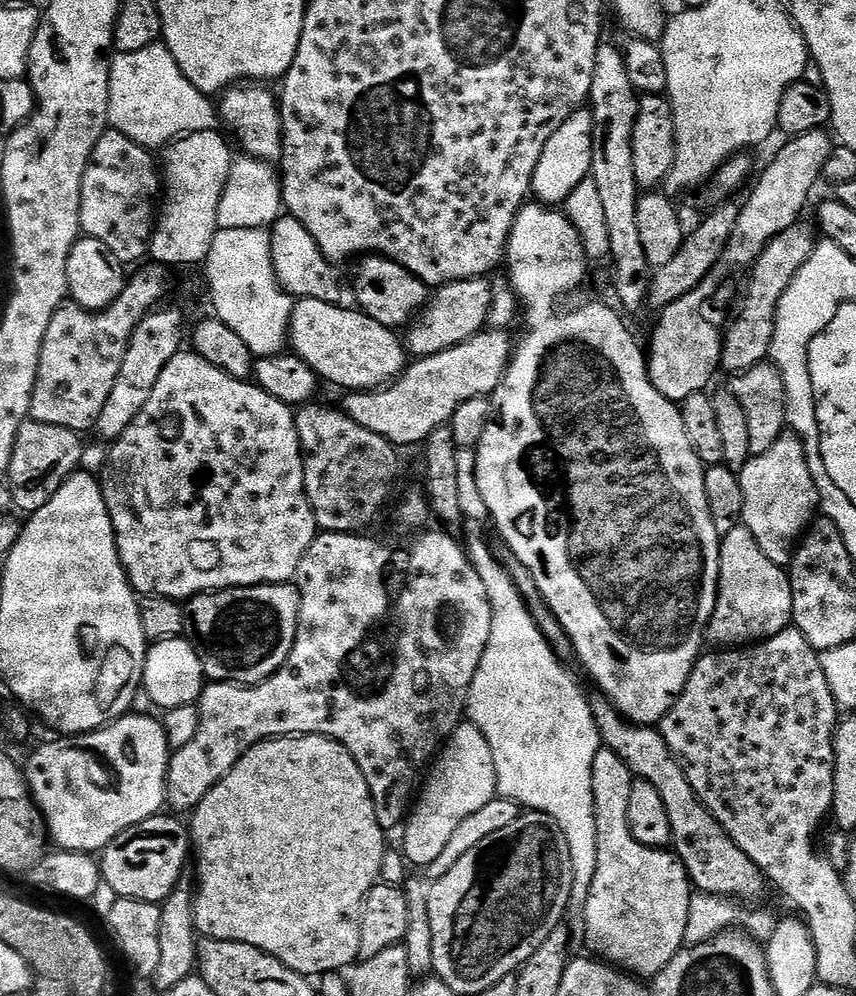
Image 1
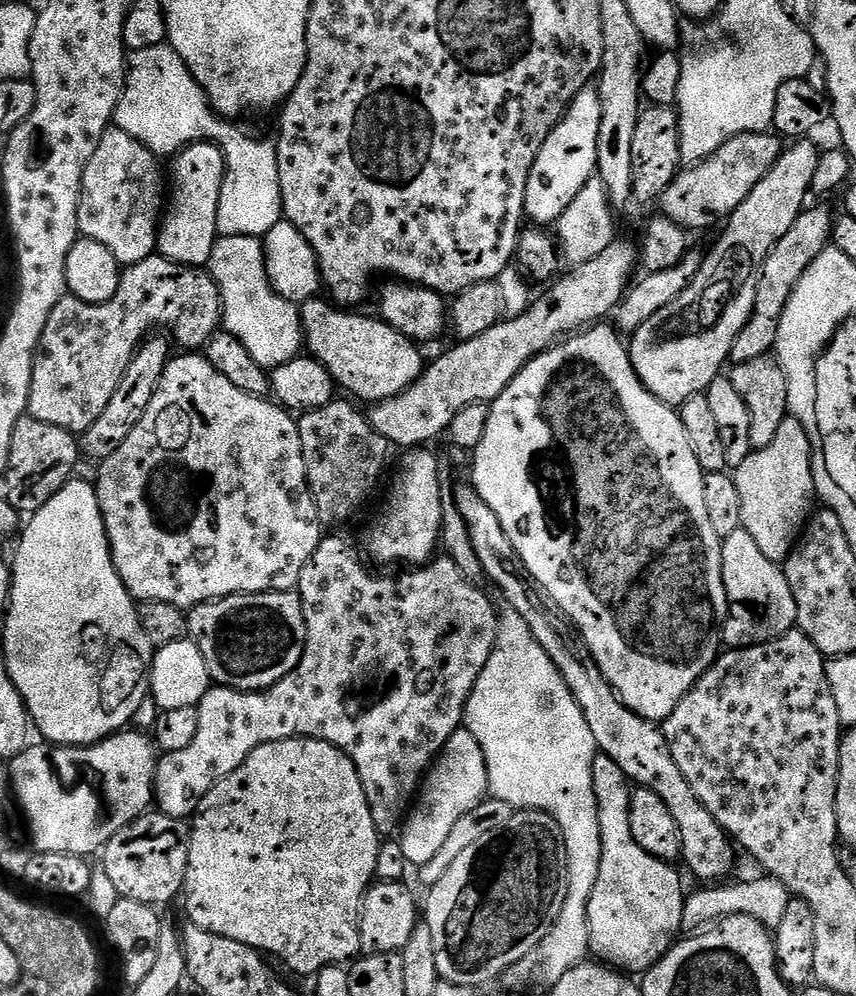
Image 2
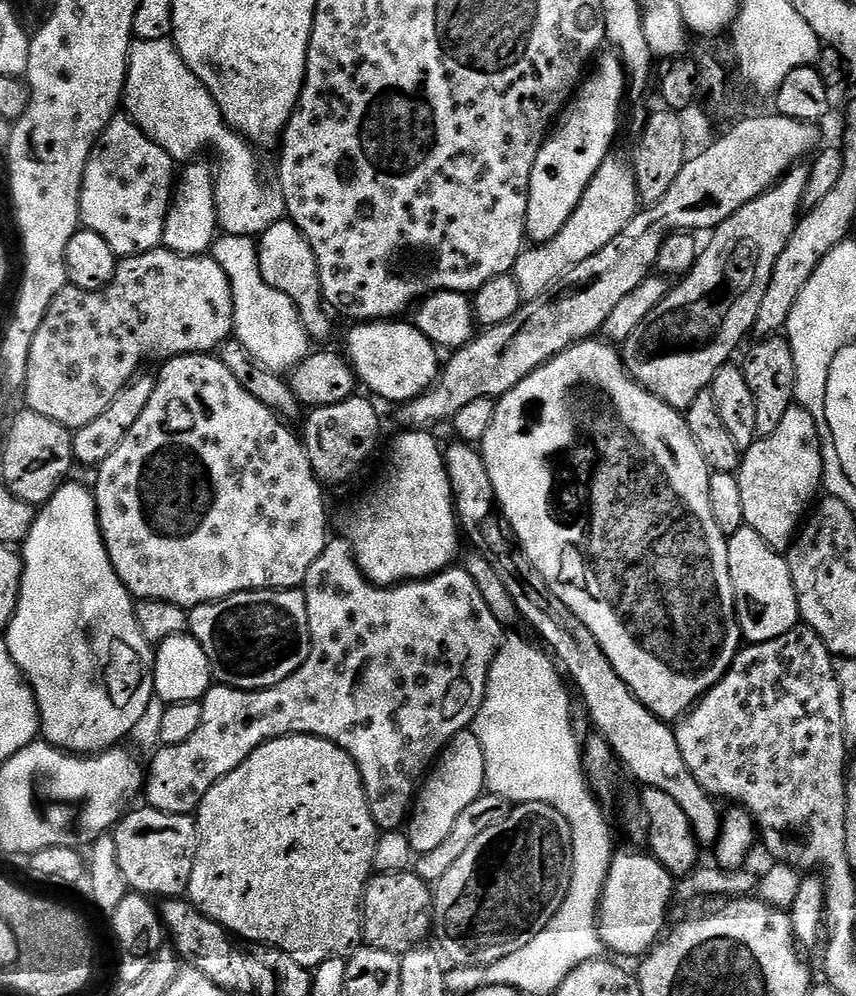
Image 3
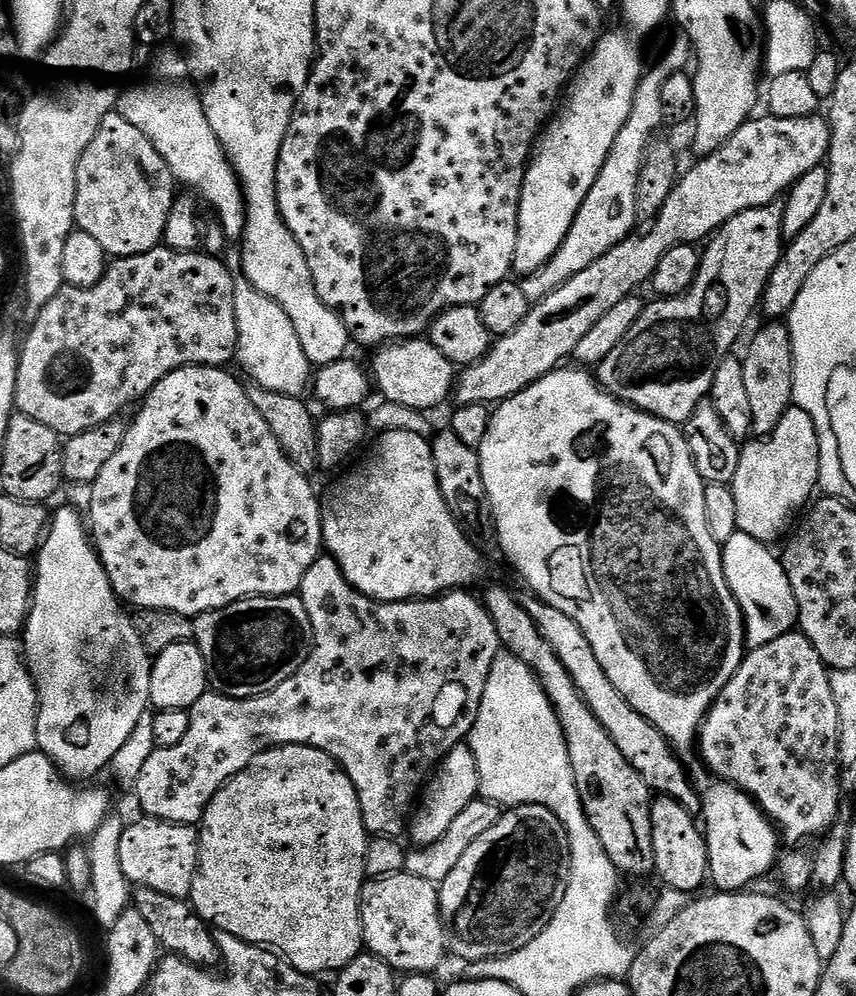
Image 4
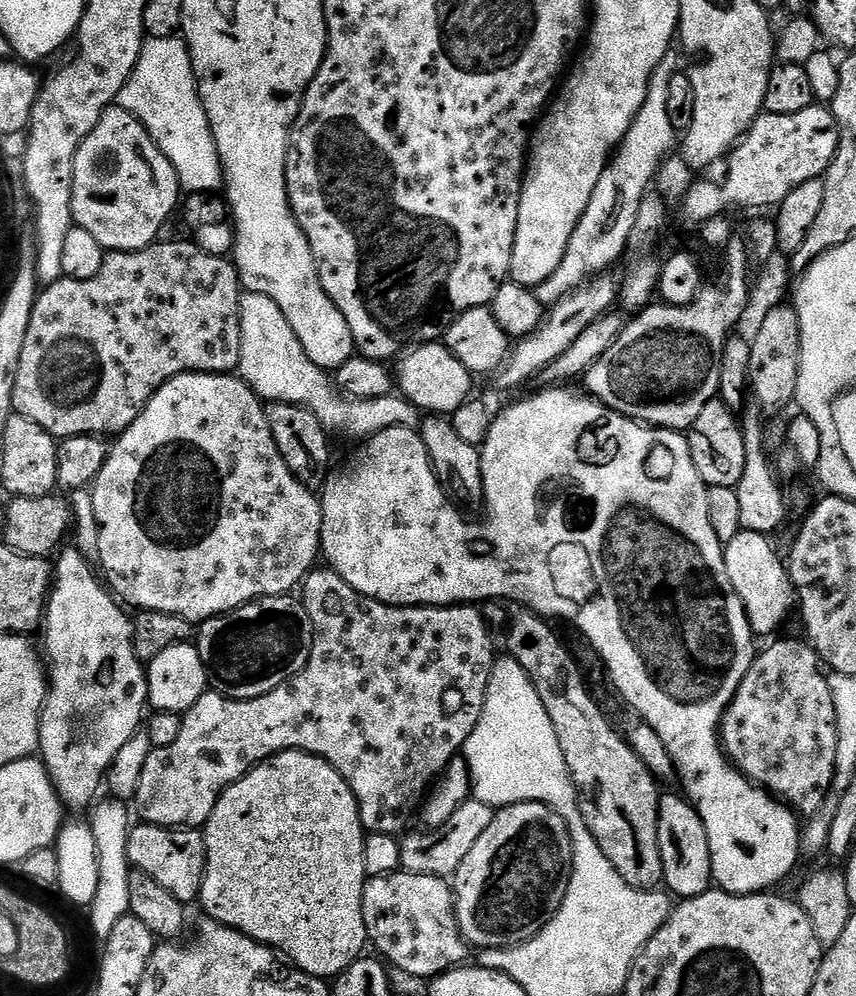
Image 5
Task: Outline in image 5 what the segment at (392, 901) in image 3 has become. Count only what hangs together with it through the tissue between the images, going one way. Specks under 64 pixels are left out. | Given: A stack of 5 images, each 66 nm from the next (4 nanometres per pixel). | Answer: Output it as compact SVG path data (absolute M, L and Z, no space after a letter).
M401 870L391 872L388 876L373 876L365 879L362 918L366 922L368 944L376 947L381 952L379 955L393 969L396 967L398 971L405 972L408 976L435 978L463 965L467 961L464 959L467 958L468 952L470 956L469 945L465 944L464 939L460 937L460 931L456 925L456 907L452 904L451 883L439 876L427 876Z

